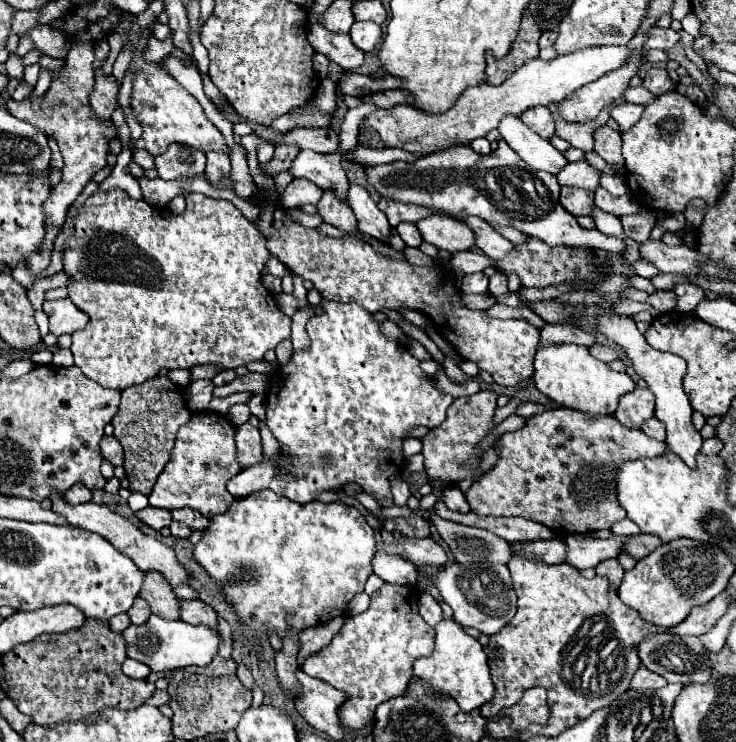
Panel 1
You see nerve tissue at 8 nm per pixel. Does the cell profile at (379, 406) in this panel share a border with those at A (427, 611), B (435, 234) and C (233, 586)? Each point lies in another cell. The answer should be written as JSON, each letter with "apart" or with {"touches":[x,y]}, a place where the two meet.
{"A":"apart","B":"apart","C":{"touches":[278,494]}}

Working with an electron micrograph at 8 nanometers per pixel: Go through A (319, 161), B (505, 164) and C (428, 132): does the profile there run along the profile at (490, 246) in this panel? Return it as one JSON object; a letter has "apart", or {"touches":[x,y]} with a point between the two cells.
{"A":"apart","B":{"touches":[479,217]},"C":"apart"}

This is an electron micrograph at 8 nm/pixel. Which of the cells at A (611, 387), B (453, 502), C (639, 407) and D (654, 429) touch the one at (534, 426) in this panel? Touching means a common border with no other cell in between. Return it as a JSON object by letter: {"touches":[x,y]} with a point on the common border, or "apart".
{"A":{"touches":[586,413]},"B":{"touches":[467,502]},"C":{"touches":[623,423]},"D":{"touches":[649,436]}}

